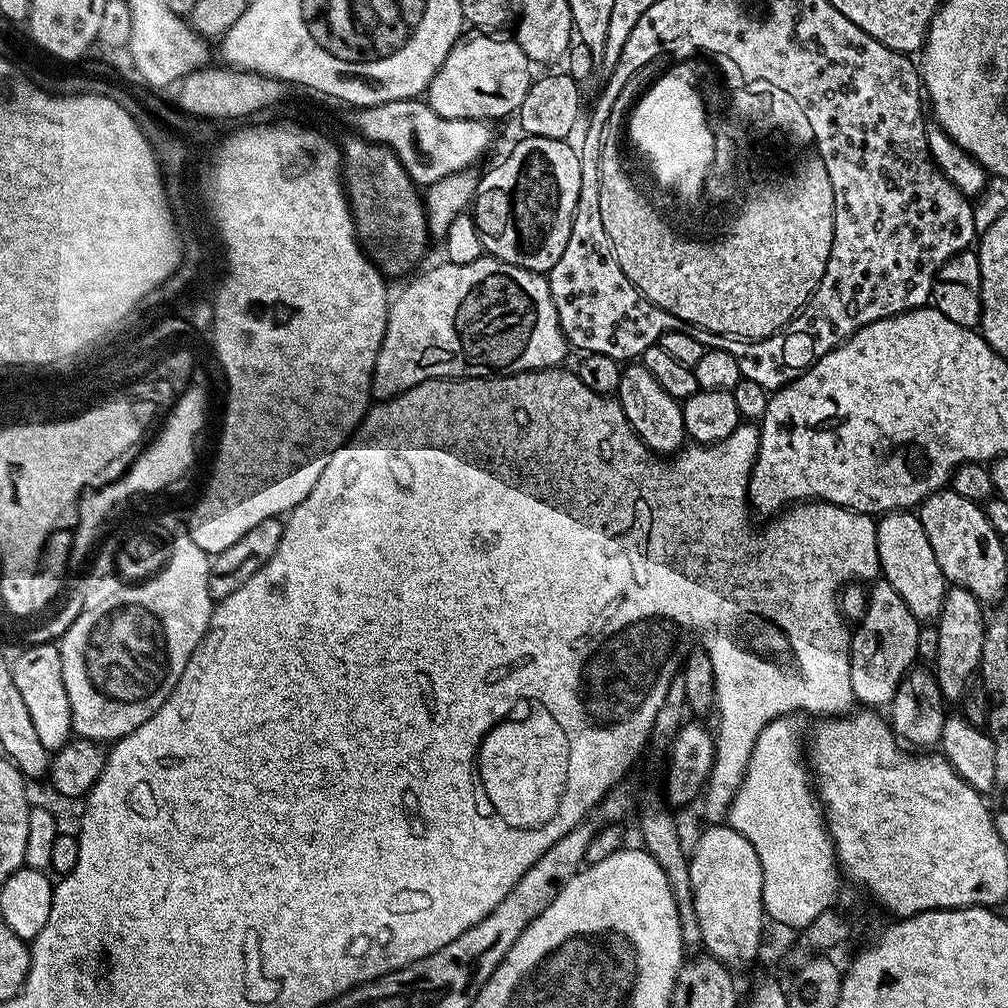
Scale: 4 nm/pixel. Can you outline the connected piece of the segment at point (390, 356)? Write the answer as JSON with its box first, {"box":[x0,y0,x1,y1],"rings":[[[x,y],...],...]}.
{"box":[372,255,570,401],"rings":[[[490,255],[479,256],[477,260],[474,262],[466,262],[465,264],[449,264],[447,262],[441,262],[437,268],[428,268],[425,270],[421,276],[413,275],[408,285],[405,286],[404,289],[401,290],[400,293],[395,293],[394,299],[389,303],[388,306],[388,321],[386,322],[386,330],[384,331],[384,337],[382,338],[382,346],[378,350],[378,358],[376,359],[376,365],[374,366],[374,370],[372,371],[372,396],[375,397],[377,401],[381,400],[390,400],[392,397],[397,396],[398,394],[402,394],[406,390],[410,390],[414,386],[418,386],[422,382],[426,382],[427,380],[447,380],[449,378],[487,378],[490,376],[495,376],[497,374],[511,374],[513,372],[537,372],[540,368],[555,368],[557,366],[563,365],[565,362],[564,355],[567,352],[570,352],[570,345],[568,343],[567,338],[562,334],[562,326],[558,322],[558,310],[554,308],[554,298],[550,294],[550,286],[548,285],[547,275],[541,274],[539,272],[531,272],[530,270],[526,270],[522,266],[514,266],[510,262],[502,262],[498,258],[494,258]]]}

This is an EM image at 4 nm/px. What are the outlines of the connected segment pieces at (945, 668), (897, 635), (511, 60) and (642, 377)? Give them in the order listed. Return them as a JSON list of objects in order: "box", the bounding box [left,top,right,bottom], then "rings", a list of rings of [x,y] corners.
[{"box":[934,586,986,701],"rings":[[[952,586],[944,593],[942,610],[934,621],[938,630],[938,654],[934,671],[945,701],[963,701],[968,683],[979,673],[986,627],[984,608],[985,605],[980,599],[965,588]]]},{"box":[850,582,921,710],"rings":[[[876,582],[867,589],[865,612],[852,632],[850,682],[852,695],[861,705],[880,710],[891,705],[896,688],[909,668],[917,663],[918,632],[921,621],[910,614],[910,606],[898,598],[898,590],[886,582]]]},{"box":[426,30,534,122],"rings":[[[472,30],[472,33],[461,35],[456,45],[446,54],[446,62],[434,74],[434,78],[428,83],[426,103],[429,104],[442,118],[458,118],[459,120],[482,120],[493,122],[503,116],[519,113],[522,102],[530,90],[534,79],[533,61],[522,50],[522,46],[515,39],[503,40],[500,36],[487,36],[484,30]]]},{"box":[614,362,685,458],"rings":[[[640,362],[629,363],[621,371],[618,390],[614,396],[619,400],[630,426],[650,451],[661,458],[668,458],[685,447],[681,401],[671,397],[654,375],[650,374],[650,370],[644,368]]]}]

